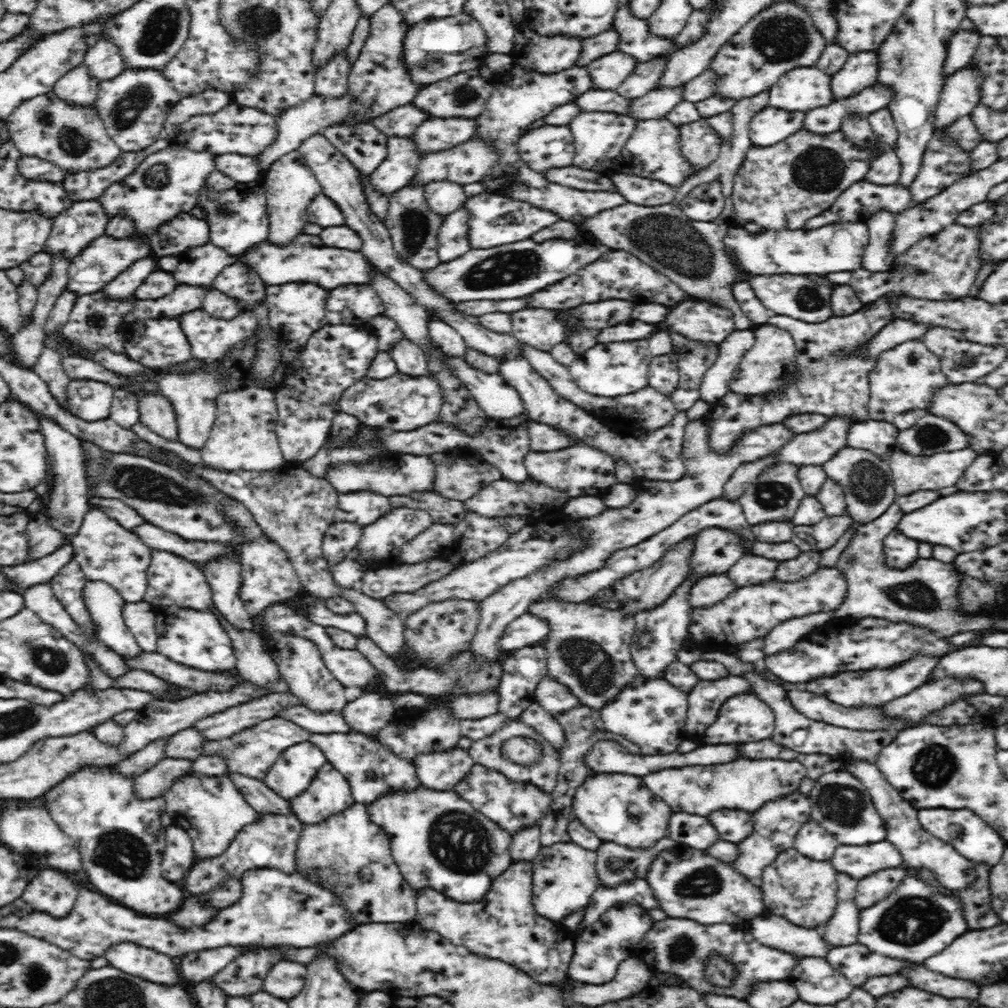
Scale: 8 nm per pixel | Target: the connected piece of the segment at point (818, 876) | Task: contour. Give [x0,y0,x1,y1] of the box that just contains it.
[760,847,837,928]

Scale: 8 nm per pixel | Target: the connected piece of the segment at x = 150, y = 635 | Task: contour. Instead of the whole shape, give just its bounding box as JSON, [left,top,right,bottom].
[125,602,156,652]

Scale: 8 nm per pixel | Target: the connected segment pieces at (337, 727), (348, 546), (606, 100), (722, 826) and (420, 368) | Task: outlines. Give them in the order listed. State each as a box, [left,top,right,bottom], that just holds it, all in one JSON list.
[[278,705,352,734],[321,522,364,565],[573,90,632,115],[708,809,751,843],[387,337,427,377]]

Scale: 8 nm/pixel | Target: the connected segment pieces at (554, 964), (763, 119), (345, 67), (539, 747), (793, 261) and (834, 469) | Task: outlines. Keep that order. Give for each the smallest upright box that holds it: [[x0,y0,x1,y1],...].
[[415,861,574,988],[750,108,805,146],[315,47,352,97],[467,719,560,794],[723,221,870,274],[818,446,897,568]]

